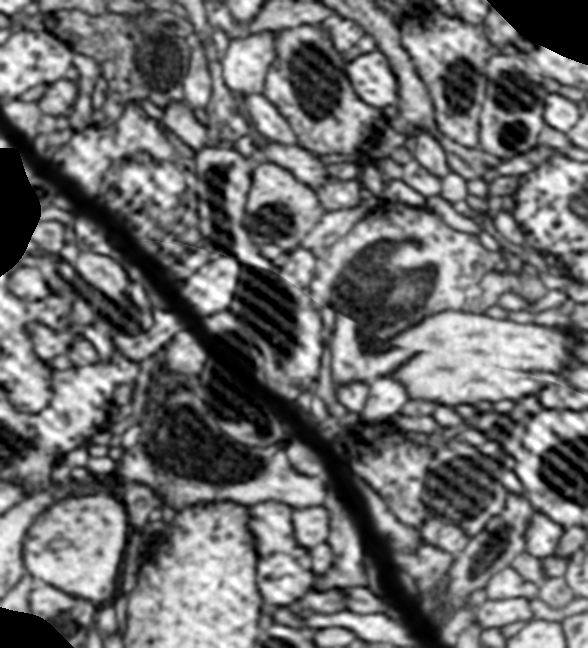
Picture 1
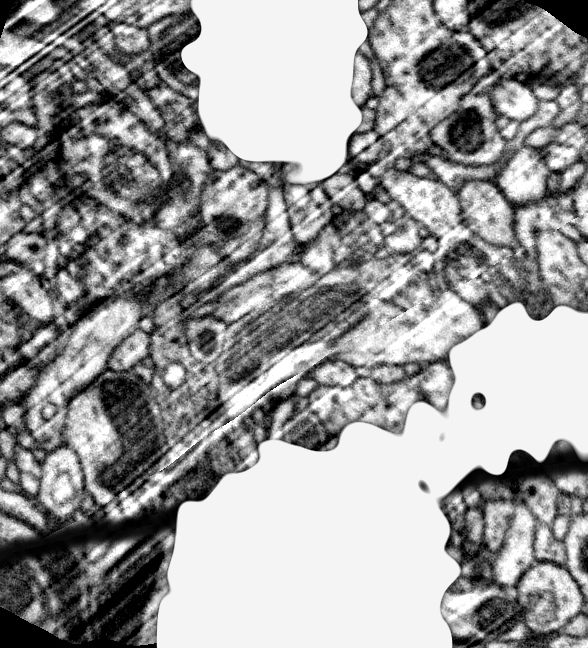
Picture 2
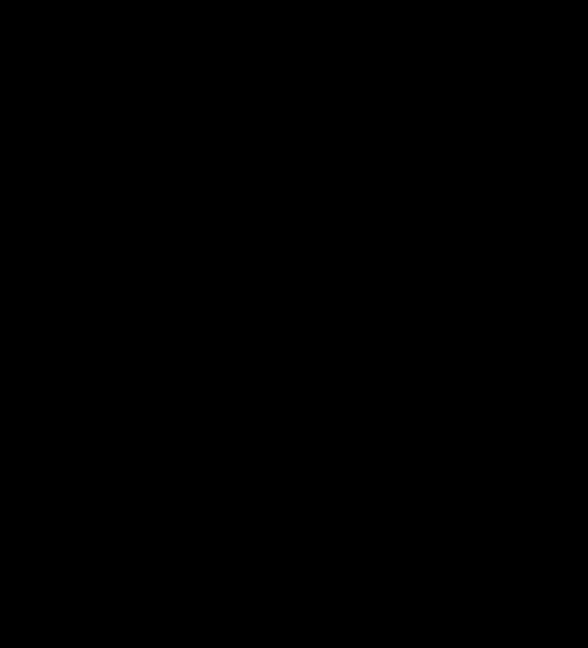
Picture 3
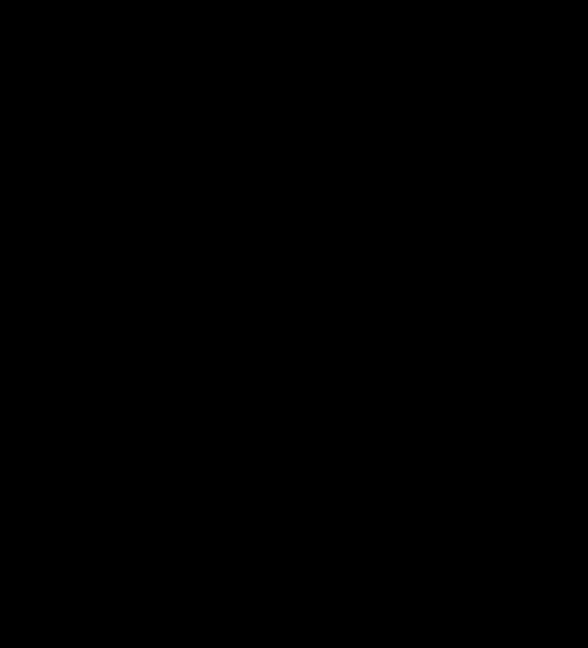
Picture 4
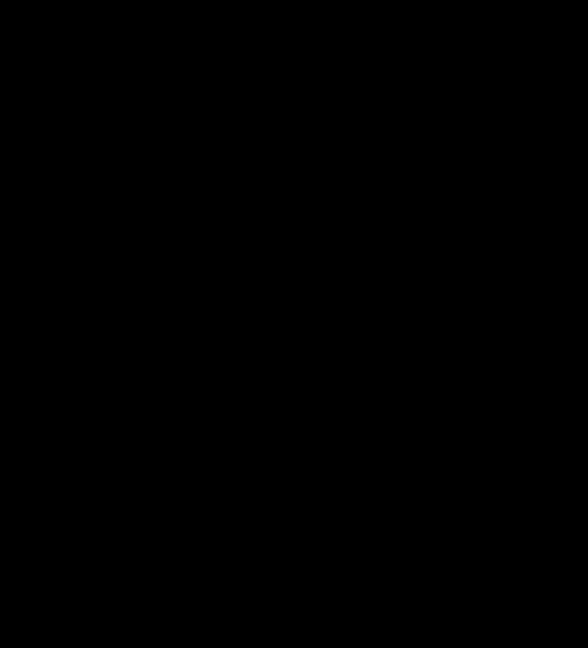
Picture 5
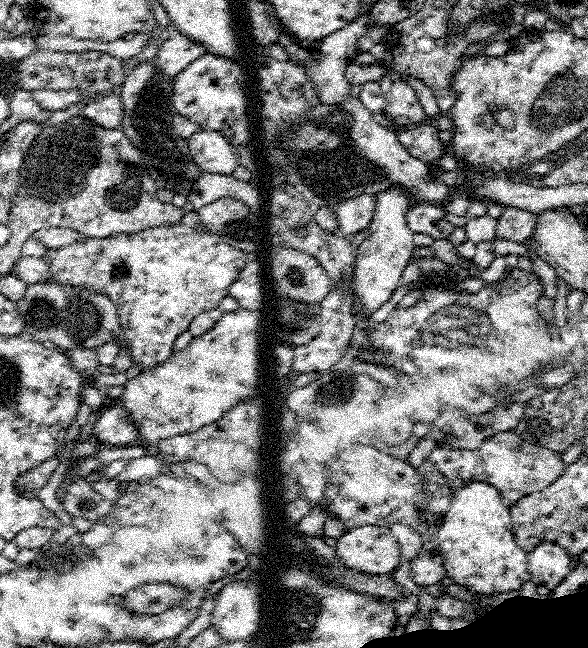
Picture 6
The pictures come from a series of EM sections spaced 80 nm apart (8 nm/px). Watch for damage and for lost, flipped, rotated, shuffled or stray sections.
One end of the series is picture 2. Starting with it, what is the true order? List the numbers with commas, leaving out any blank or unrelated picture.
2, 6, 1

